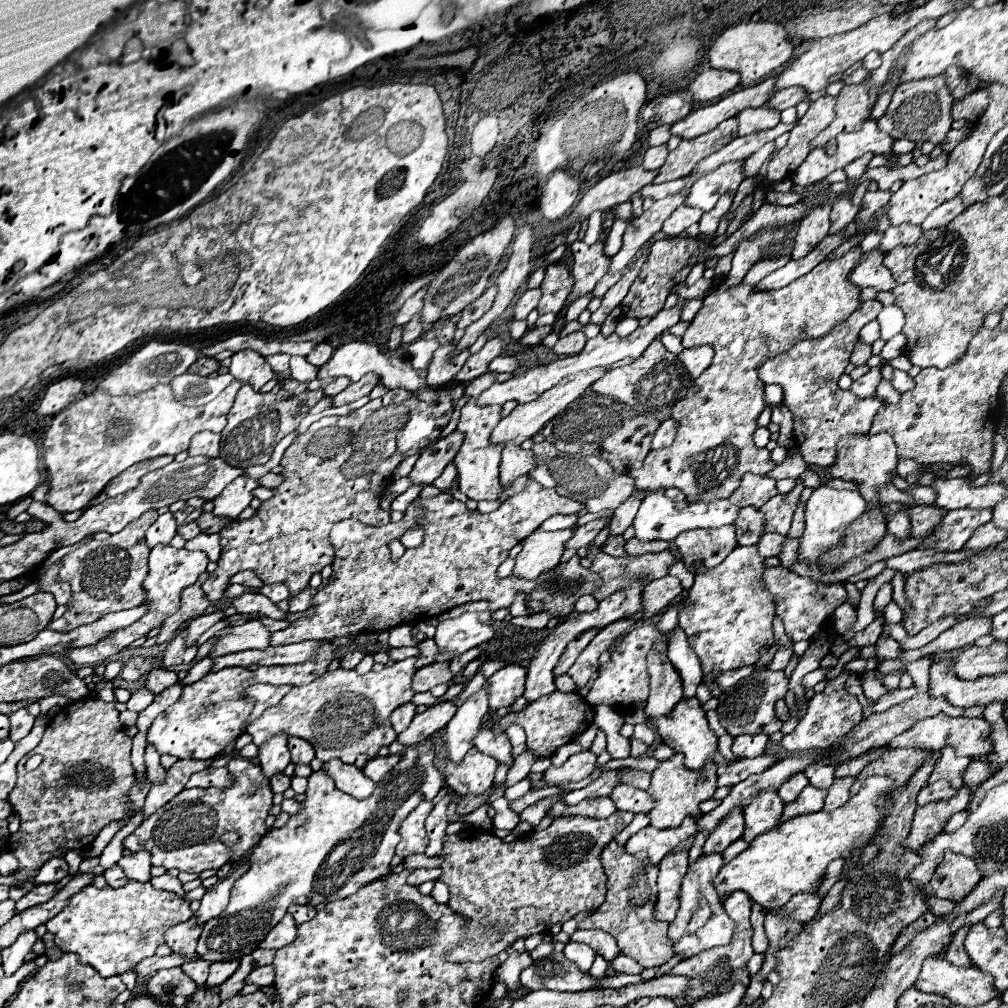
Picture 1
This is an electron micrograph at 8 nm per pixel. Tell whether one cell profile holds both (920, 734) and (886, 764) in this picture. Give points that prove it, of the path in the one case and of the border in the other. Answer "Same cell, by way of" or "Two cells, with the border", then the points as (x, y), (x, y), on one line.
Two cells, with the border (891, 749), (901, 747), (924, 747), (929, 748), (931, 751)

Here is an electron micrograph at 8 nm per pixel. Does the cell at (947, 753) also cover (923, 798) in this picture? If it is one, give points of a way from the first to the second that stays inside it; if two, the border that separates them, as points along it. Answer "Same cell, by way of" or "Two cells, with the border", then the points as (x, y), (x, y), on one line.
Two cells, with the border (928, 783), (934, 783), (938, 780), (946, 779), (951, 784), (951, 787), (957, 789)

